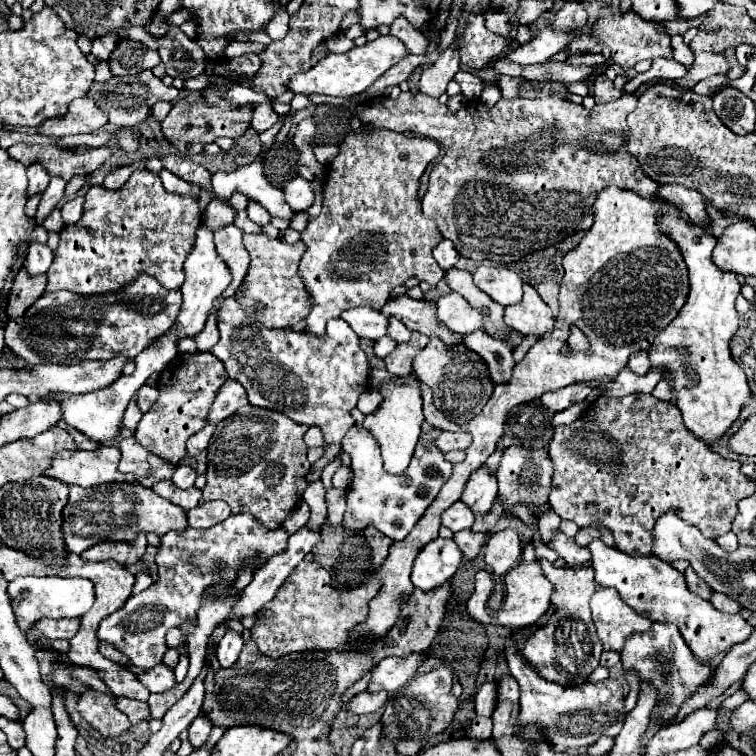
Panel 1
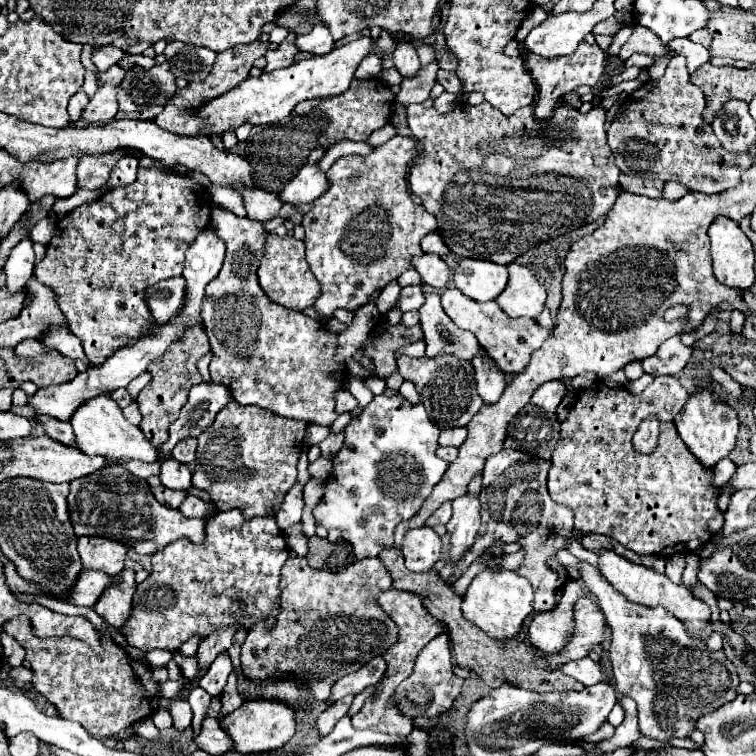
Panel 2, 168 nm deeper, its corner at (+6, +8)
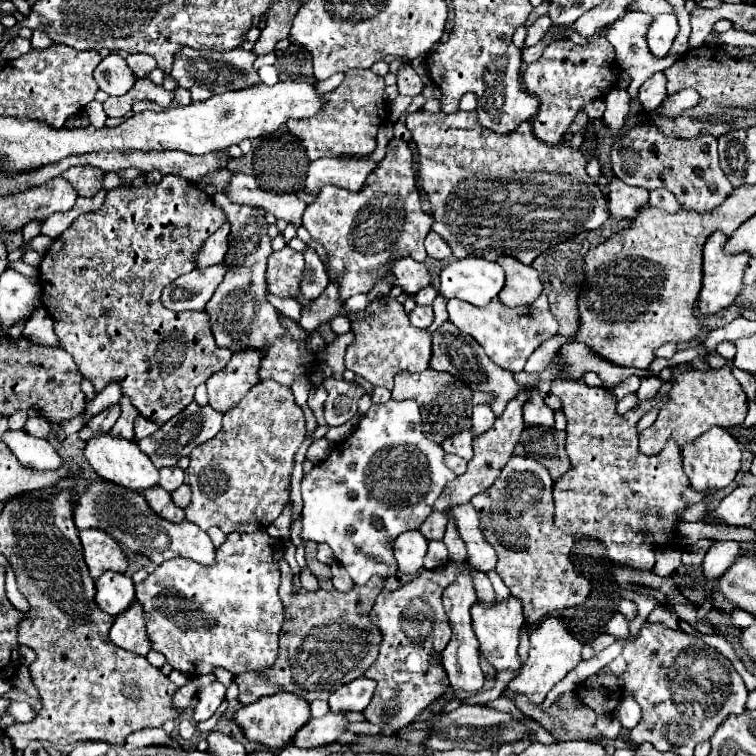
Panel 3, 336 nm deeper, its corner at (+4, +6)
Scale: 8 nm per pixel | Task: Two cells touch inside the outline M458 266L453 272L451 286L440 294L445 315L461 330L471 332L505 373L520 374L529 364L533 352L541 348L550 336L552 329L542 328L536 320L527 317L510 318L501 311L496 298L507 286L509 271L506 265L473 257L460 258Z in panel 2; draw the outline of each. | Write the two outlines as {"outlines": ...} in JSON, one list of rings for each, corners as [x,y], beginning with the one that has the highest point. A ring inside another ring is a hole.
{"outlines":[[[[460,258],[458,268],[453,272],[451,286],[457,287],[465,296],[479,302],[496,300],[507,286],[509,271],[506,265],[500,265],[485,259]]],[[[454,286],[446,287],[440,294],[440,299],[445,315],[449,316],[449,319],[461,330],[471,332],[478,344],[489,351],[497,365],[511,375],[520,374],[525,370],[533,352],[541,348],[552,331],[552,329],[542,328],[536,320],[527,317],[510,318],[501,311],[496,300],[487,302],[472,300]]]]}

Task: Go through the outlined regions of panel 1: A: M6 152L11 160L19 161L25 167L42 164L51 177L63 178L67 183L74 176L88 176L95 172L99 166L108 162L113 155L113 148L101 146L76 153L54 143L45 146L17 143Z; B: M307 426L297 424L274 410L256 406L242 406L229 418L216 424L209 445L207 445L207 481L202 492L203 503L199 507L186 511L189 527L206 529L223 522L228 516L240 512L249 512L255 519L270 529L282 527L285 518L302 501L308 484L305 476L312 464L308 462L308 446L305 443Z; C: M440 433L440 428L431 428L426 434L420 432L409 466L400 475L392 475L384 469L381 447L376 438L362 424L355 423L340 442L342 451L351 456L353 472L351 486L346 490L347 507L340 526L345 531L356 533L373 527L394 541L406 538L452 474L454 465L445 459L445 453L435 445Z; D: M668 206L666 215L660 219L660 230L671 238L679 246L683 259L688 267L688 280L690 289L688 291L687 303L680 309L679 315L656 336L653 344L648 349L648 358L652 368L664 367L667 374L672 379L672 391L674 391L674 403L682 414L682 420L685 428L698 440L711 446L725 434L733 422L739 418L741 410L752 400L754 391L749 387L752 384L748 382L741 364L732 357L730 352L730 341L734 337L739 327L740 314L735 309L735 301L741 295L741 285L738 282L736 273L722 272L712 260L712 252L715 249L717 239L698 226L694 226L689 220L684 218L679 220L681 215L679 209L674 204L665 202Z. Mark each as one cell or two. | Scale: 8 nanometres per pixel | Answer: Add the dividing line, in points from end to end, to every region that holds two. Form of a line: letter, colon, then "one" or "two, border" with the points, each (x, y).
A: one
B: two, border (204, 501), (215, 498), (222, 499), (232, 512)
C: one
D: one

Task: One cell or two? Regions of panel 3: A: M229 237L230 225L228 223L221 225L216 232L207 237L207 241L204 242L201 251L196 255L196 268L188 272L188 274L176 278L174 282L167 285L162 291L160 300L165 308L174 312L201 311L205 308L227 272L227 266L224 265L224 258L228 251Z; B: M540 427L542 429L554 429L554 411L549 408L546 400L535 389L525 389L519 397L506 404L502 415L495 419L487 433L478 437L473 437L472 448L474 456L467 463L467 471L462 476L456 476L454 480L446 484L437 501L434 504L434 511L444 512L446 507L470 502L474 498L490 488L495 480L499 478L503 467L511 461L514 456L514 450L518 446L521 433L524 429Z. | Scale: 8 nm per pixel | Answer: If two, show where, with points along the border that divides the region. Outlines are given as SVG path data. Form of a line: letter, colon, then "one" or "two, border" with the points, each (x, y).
A: two, border (223, 262), (220, 261), (204, 268), (196, 268)
B: two, border (528, 390), (522, 406), (522, 420), (526, 426)

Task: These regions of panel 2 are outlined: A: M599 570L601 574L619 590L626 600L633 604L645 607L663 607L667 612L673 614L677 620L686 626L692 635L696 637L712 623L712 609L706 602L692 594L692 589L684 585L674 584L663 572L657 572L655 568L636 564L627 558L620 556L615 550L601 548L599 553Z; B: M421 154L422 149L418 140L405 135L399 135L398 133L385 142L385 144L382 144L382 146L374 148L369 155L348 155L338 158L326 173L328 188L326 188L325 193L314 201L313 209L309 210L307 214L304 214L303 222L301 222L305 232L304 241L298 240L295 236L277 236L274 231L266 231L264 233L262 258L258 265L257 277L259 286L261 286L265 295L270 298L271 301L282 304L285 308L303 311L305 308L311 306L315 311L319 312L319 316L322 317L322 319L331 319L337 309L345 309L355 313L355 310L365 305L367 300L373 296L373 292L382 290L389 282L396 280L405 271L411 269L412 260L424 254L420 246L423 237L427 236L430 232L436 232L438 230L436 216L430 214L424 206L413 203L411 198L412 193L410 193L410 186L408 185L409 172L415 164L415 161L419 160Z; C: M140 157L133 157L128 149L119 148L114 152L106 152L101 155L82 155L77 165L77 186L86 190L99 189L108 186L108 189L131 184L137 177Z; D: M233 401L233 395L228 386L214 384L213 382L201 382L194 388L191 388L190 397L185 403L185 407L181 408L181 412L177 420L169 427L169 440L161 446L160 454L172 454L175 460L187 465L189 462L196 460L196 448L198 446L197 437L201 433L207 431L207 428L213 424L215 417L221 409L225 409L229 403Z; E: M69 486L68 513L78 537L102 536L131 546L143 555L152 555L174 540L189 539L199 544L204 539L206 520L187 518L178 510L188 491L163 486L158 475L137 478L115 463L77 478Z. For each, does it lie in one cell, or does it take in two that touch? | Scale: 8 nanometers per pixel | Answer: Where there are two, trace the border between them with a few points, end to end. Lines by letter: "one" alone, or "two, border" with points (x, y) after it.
A: one
B: two, border (304, 241), (306, 263), (320, 287), (320, 293), (312, 306)
C: two, border (130, 155), (123, 157), (110, 170), (106, 185)
D: two, border (195, 439), (192, 436), (184, 437), (172, 448), (171, 452)
E: two, border (146, 479), (152, 495), (158, 501), (168, 507), (177, 509)

